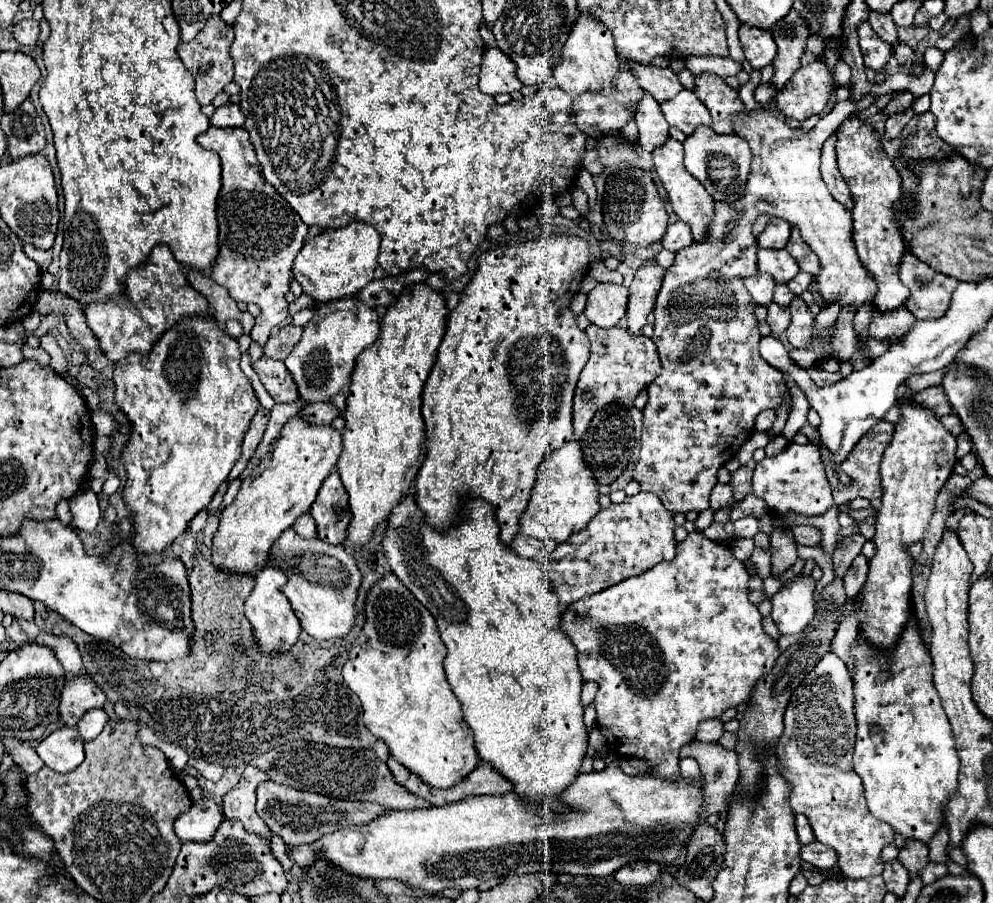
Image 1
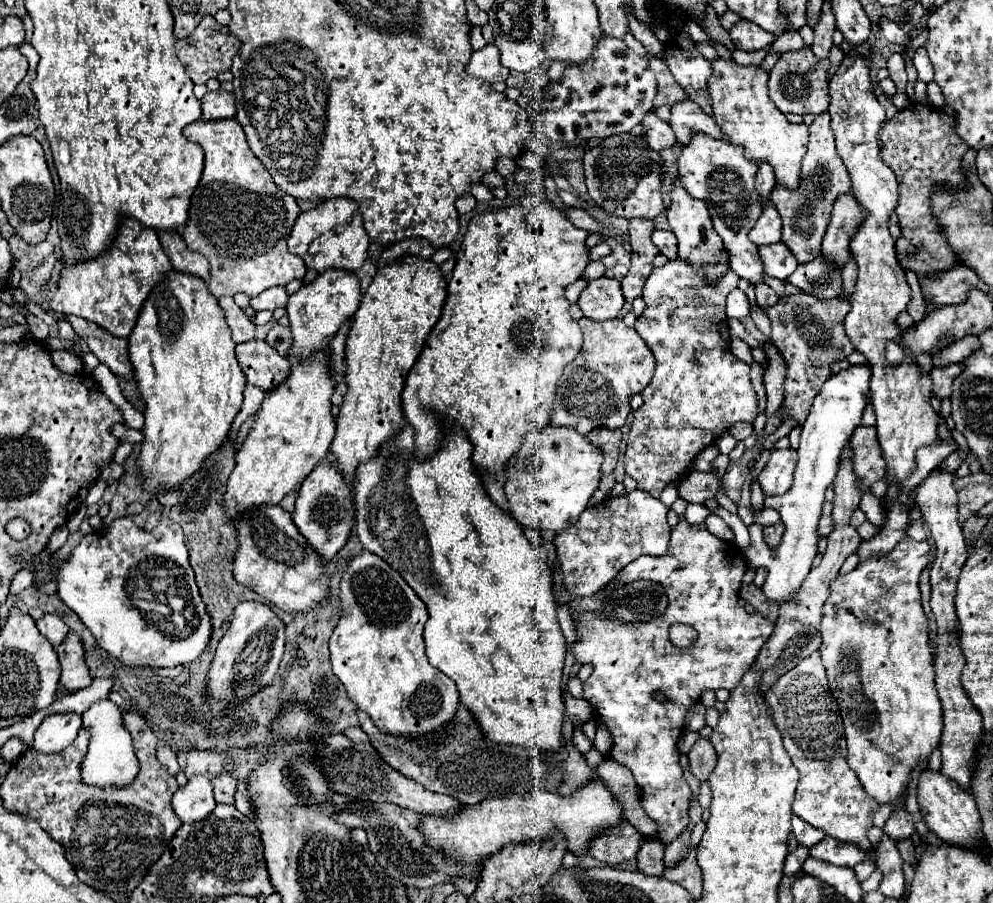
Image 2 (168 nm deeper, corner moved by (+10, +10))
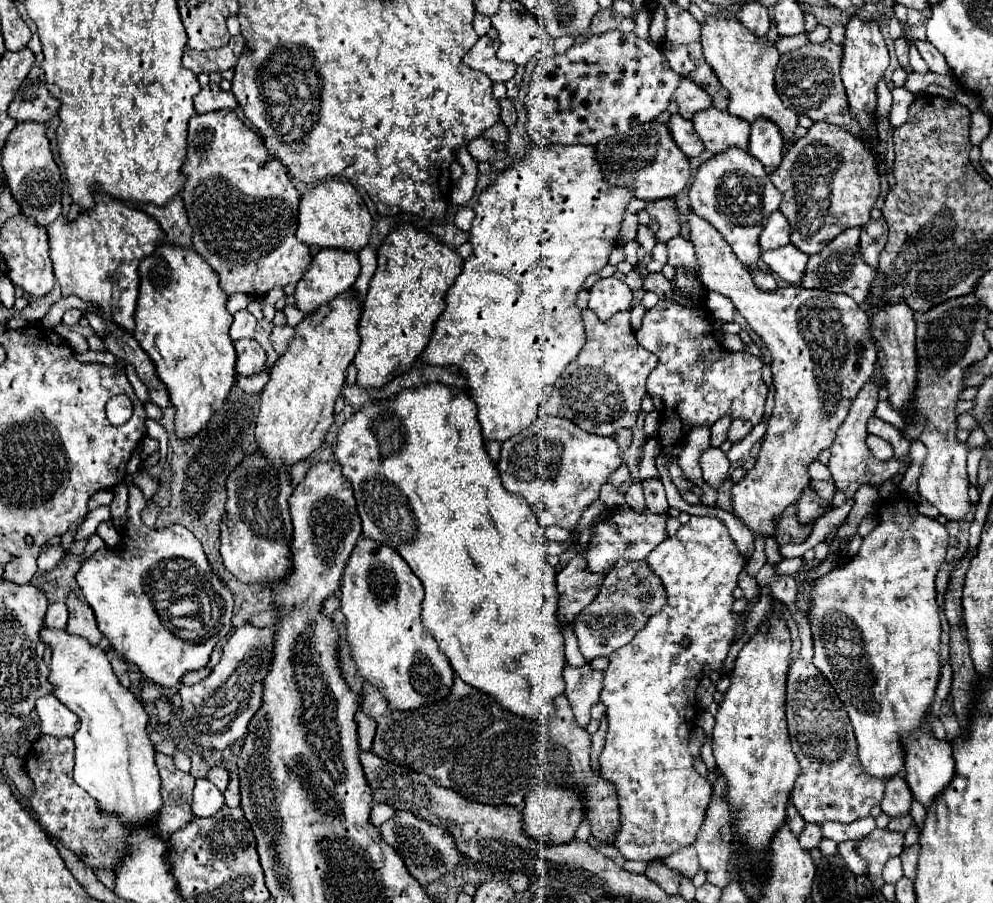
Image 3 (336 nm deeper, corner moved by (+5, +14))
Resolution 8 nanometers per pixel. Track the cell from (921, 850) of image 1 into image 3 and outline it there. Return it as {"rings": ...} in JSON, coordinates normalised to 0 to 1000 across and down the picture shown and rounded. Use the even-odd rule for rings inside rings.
{"rings":[[[903,856],[899,858],[893,867],[891,867],[891,880],[887,887],[887,896],[895,903],[895,905],[905,905],[909,900],[915,900],[917,896],[917,874],[913,872],[911,863]]]}

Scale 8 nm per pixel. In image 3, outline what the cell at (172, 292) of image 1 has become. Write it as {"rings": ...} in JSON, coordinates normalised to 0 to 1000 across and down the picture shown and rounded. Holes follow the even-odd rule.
{"rings":[[[98,214],[94,231],[80,236],[74,245],[57,240],[47,251],[47,260],[49,285],[63,327],[82,329],[86,336],[100,340],[102,351],[108,355],[134,367],[134,344],[140,320],[138,293],[166,267],[166,258],[162,258],[158,245],[142,231],[128,229],[112,216]]]}

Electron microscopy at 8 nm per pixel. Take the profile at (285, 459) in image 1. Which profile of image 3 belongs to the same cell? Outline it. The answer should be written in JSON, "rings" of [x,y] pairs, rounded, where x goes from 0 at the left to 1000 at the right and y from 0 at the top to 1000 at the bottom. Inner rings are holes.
{"rings":[[[351,320],[297,360],[297,373],[273,406],[271,424],[263,435],[257,484],[271,513],[297,515],[323,495],[335,468],[335,449],[343,437],[347,411],[364,380],[360,371],[364,344],[358,320]]]}

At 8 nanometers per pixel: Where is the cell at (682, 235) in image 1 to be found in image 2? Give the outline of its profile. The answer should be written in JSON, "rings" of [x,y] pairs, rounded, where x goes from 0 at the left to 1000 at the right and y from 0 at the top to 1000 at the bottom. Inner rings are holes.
{"rings":[[[661,254],[657,258],[657,269],[673,285],[673,287],[681,287],[683,285],[683,276],[681,276],[681,260],[677,256],[669,256],[669,254]]]}

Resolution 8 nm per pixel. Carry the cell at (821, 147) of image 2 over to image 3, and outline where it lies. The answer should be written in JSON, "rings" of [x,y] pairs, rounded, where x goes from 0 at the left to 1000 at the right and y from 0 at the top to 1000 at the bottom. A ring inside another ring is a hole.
{"rings":[[[819,136],[793,167],[774,198],[789,214],[784,234],[797,249],[797,269],[813,282],[825,280],[855,251],[869,251],[877,243],[875,236],[885,218],[885,194],[879,169],[871,158],[835,136]]]}

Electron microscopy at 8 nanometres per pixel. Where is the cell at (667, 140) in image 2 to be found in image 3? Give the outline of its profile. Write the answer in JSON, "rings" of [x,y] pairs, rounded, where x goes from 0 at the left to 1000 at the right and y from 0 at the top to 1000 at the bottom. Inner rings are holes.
{"rings":[[[678,127],[672,138],[674,138],[676,147],[678,147],[678,154],[682,156],[682,163],[686,167],[690,167],[692,174],[704,174],[710,167],[710,163],[706,158],[704,150],[700,147],[696,134],[688,132],[686,127]]]}

